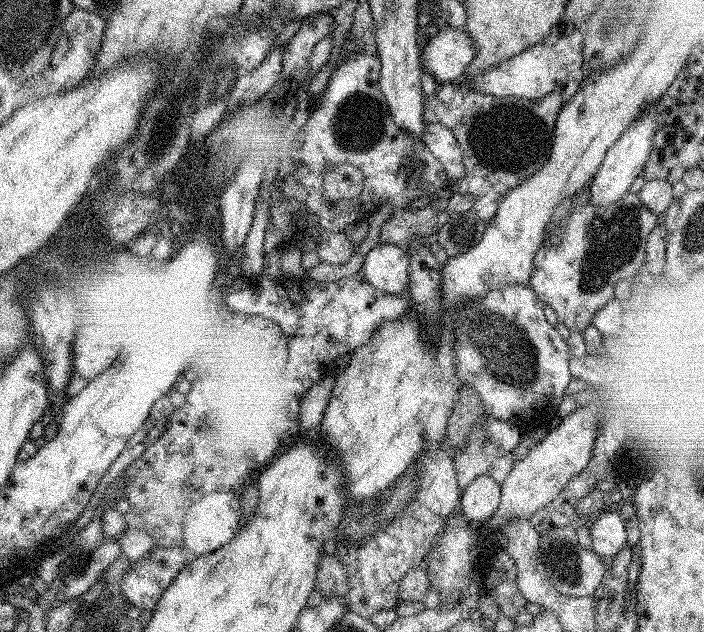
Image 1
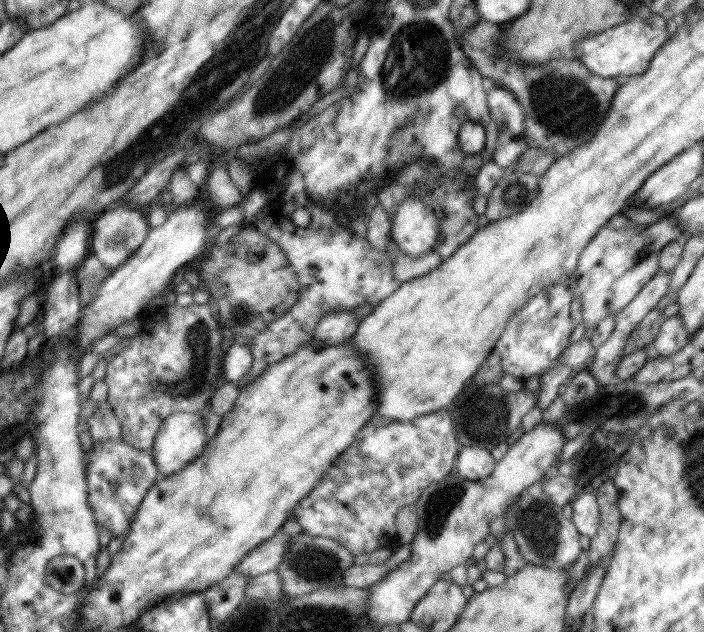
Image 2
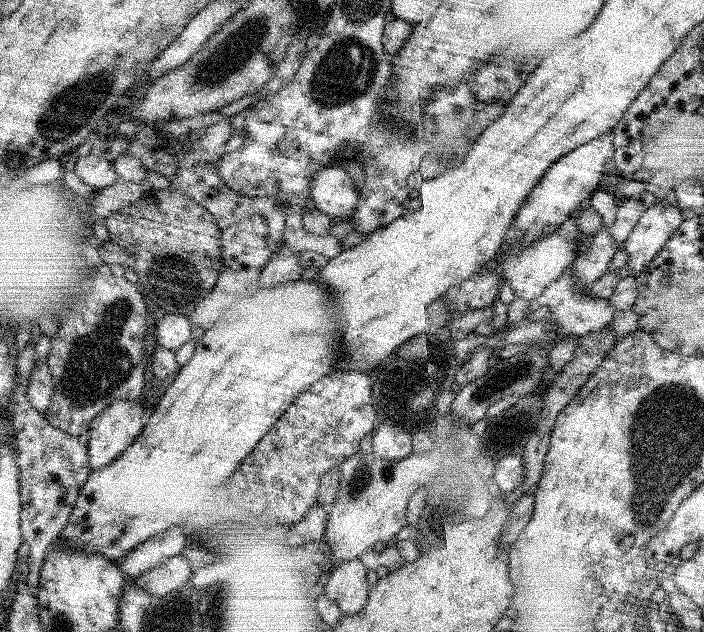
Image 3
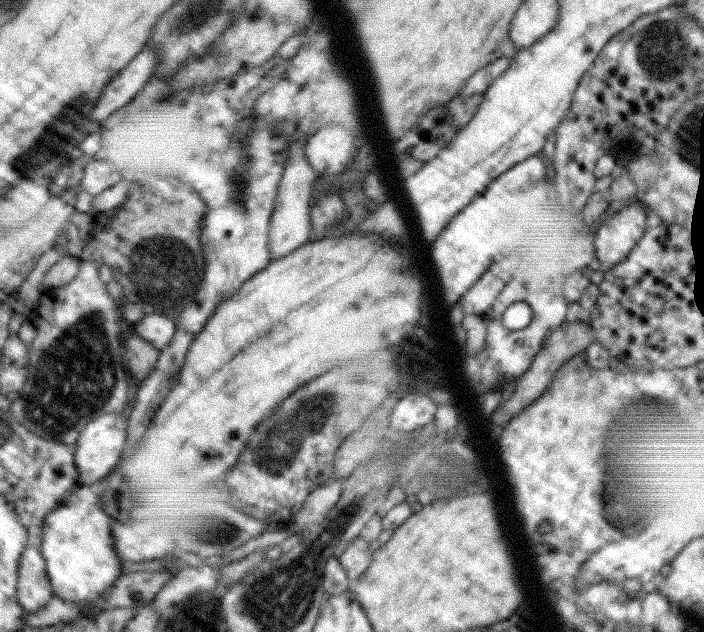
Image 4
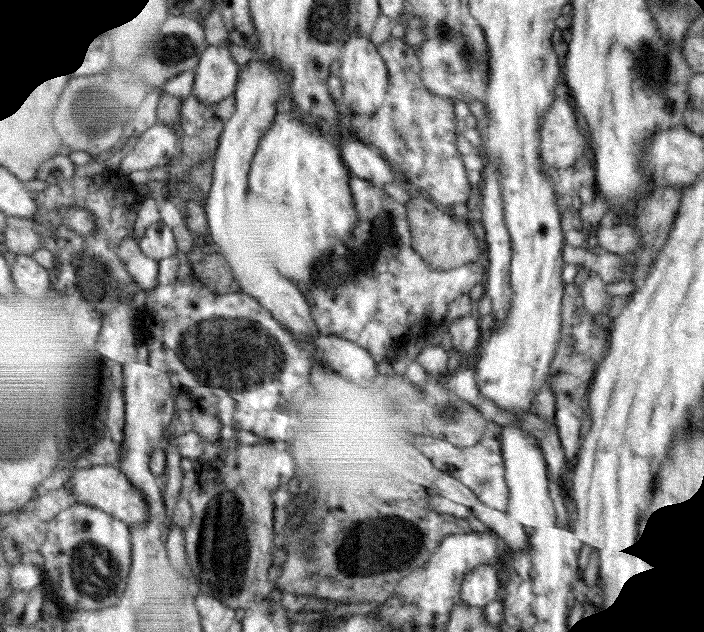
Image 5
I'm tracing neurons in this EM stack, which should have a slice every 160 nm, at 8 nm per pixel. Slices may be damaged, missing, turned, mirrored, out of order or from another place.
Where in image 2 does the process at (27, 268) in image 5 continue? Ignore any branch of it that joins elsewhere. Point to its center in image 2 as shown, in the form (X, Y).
(585, 513)

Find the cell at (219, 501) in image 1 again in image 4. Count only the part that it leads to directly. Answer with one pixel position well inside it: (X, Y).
(102, 449)

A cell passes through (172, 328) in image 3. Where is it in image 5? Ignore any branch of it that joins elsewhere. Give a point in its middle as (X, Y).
(364, 162)

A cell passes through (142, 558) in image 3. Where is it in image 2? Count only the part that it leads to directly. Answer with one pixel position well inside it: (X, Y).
(265, 560)

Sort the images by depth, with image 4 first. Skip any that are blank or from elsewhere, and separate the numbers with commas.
4, 3, 2, 1, 5

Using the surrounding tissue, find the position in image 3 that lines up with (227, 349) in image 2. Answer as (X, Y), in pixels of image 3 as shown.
(167, 322)

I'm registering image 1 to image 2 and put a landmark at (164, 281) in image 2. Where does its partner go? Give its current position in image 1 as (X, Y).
(154, 371)

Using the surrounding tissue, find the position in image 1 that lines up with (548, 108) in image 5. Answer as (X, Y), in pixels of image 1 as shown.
(95, 384)

